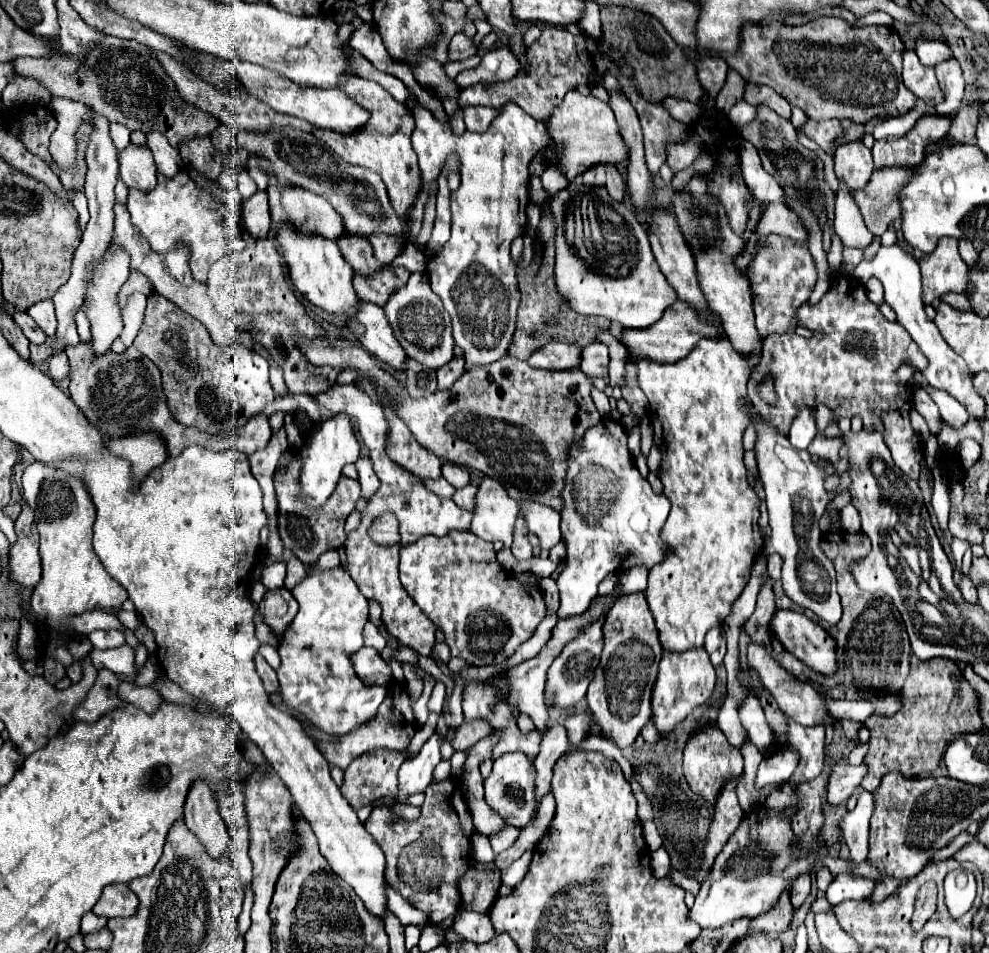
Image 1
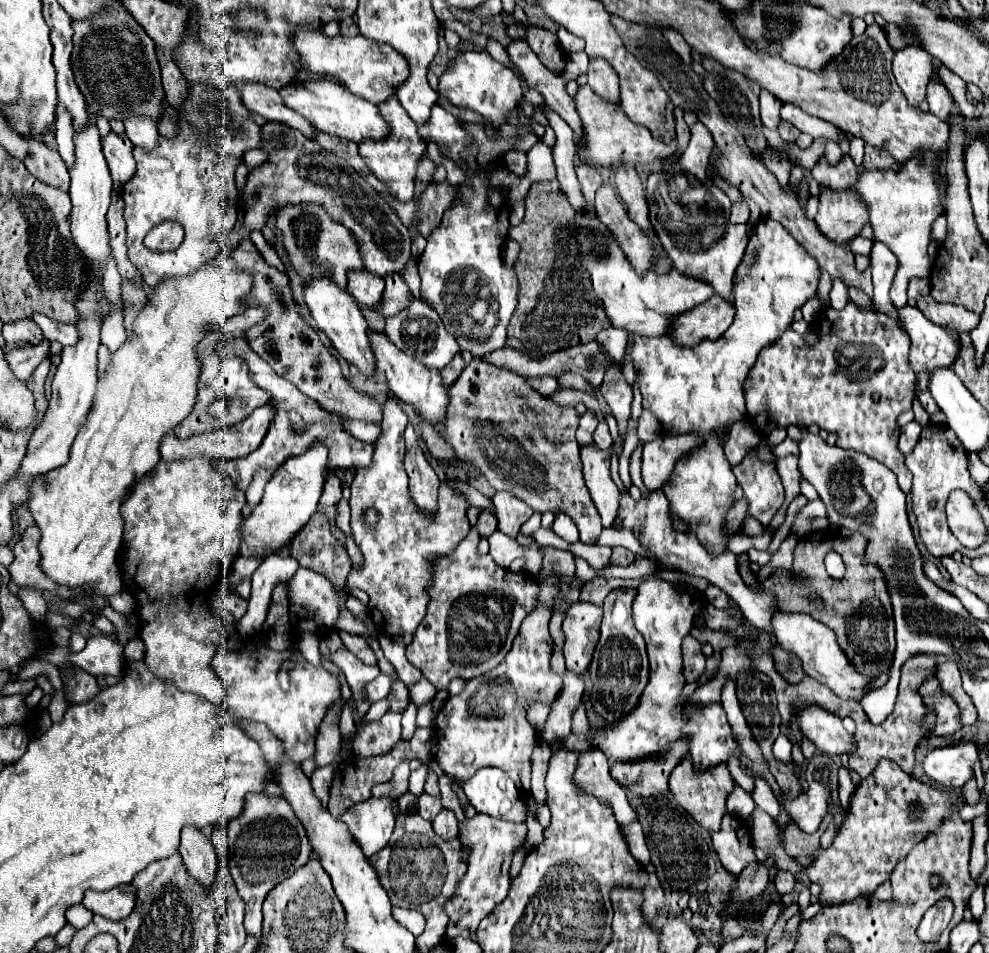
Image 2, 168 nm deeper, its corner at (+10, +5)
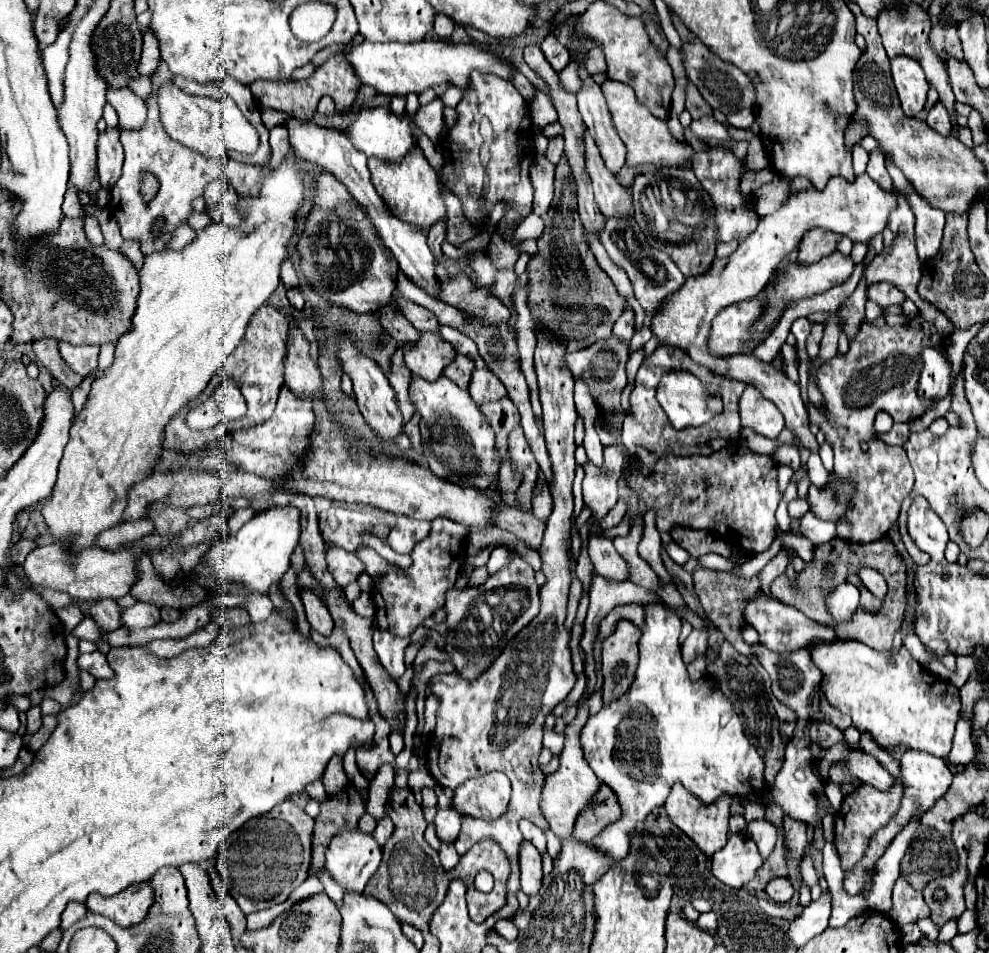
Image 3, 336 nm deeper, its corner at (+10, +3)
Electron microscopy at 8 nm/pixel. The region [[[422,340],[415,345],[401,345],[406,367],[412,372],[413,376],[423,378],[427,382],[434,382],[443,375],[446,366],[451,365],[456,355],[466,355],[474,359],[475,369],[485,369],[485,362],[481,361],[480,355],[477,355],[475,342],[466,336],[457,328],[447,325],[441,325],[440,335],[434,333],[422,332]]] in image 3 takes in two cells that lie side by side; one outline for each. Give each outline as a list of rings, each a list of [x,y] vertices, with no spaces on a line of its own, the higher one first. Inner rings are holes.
[[[441,325],[440,330],[441,338],[445,342],[452,345],[453,353],[457,355],[466,355],[474,359],[475,369],[485,369],[485,362],[481,361],[480,355],[477,355],[477,347],[475,342],[466,336],[463,332],[458,331],[457,328],[447,325]]]
[[[422,332],[422,340],[415,345],[401,345],[406,367],[413,376],[434,382],[443,375],[446,366],[451,365],[454,357],[452,345],[445,342],[441,335]]]

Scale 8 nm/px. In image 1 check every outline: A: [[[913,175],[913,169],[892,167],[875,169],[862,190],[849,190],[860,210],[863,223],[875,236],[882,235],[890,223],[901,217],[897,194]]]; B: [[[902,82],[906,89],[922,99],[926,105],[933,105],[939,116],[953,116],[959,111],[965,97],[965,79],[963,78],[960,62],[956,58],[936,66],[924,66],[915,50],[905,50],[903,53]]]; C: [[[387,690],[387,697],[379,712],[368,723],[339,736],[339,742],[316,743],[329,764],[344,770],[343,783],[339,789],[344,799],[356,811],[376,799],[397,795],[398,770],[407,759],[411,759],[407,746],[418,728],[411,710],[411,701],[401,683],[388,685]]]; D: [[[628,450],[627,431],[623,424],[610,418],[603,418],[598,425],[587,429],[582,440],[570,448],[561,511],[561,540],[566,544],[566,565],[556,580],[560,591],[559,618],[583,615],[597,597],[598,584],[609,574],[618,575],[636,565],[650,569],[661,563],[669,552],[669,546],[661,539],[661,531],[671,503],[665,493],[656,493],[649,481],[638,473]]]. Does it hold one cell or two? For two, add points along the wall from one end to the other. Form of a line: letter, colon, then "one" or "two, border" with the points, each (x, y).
A: one
B: two, border (935, 66), (935, 76), (943, 95), (943, 101), (934, 105)
C: two, border (406, 750), (387, 747), (373, 748), (356, 757), (345, 770)
D: one

